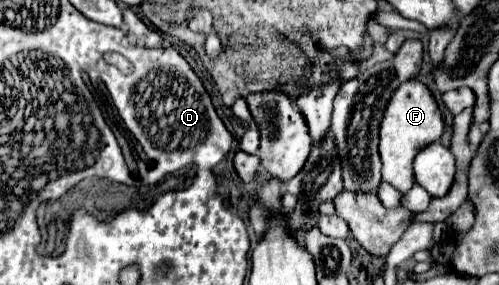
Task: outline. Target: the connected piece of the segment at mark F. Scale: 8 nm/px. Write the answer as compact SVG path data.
M410 79L408 83L402 83L388 101L388 107L384 111L384 119L380 123L380 159L382 159L382 179L396 187L398 191L408 191L414 185L414 173L412 173L412 161L416 153L430 145L432 141L438 141L444 129L444 121L440 117L440 109L436 101L432 99L426 85L420 81Z

